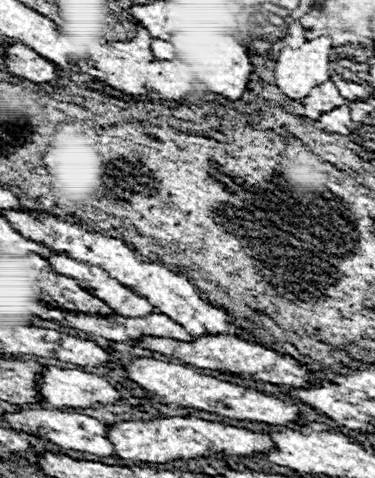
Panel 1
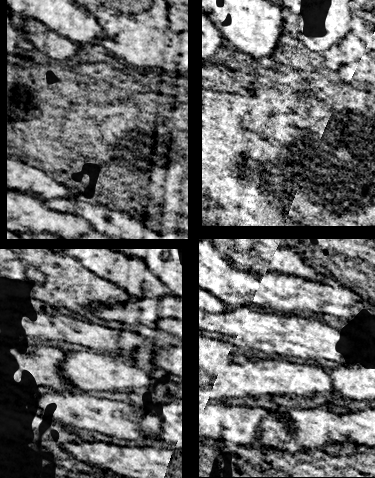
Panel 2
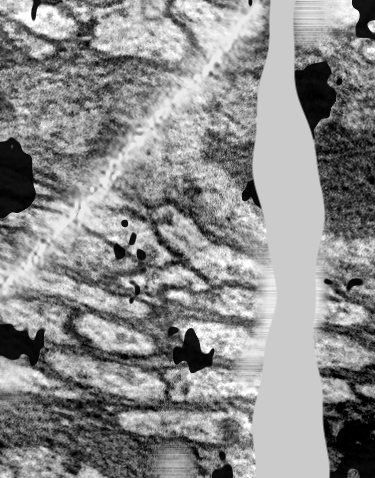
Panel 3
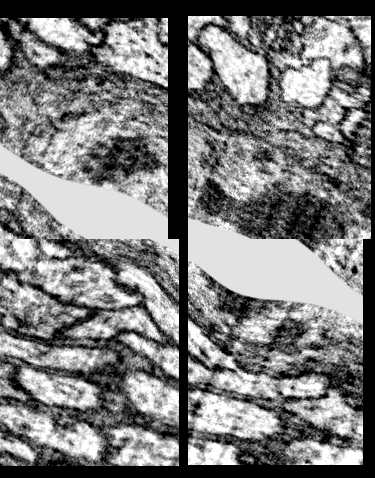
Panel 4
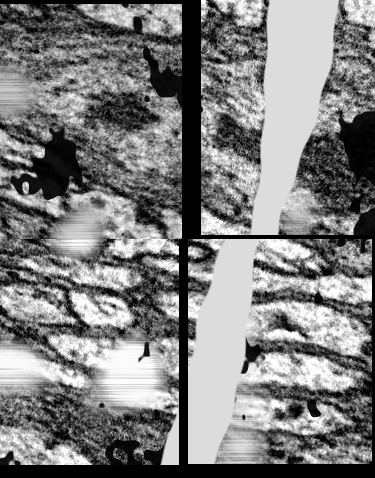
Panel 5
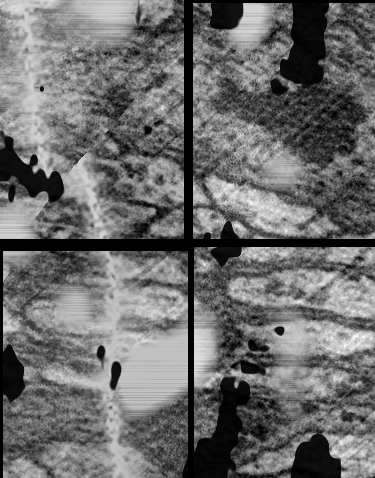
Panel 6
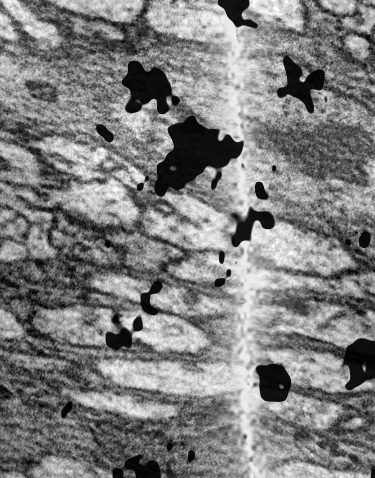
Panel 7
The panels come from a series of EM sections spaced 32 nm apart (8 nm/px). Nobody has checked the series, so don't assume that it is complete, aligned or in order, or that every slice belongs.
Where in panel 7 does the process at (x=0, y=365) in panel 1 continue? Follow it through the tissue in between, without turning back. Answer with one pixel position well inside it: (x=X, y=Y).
(x=79, y=325)

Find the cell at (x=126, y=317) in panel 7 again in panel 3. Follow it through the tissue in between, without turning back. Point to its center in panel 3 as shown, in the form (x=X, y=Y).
(x=100, y=333)

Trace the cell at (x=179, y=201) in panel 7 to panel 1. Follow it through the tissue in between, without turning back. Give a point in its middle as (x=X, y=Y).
(x=93, y=279)

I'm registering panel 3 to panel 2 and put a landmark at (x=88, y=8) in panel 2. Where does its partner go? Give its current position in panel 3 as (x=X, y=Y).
(x=65, y=5)

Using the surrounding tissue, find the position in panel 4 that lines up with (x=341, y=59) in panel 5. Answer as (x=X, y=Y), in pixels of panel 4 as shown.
(x=279, y=132)

